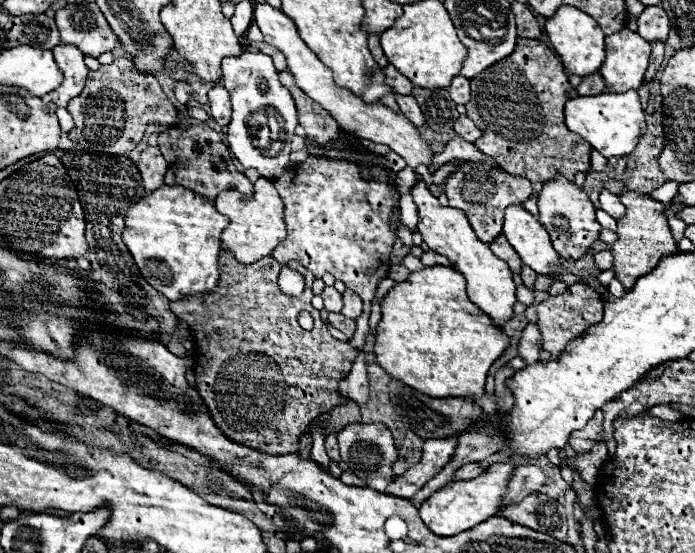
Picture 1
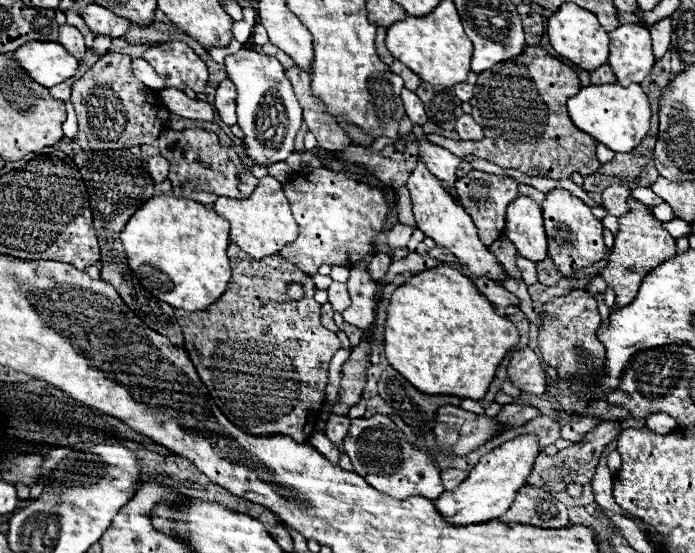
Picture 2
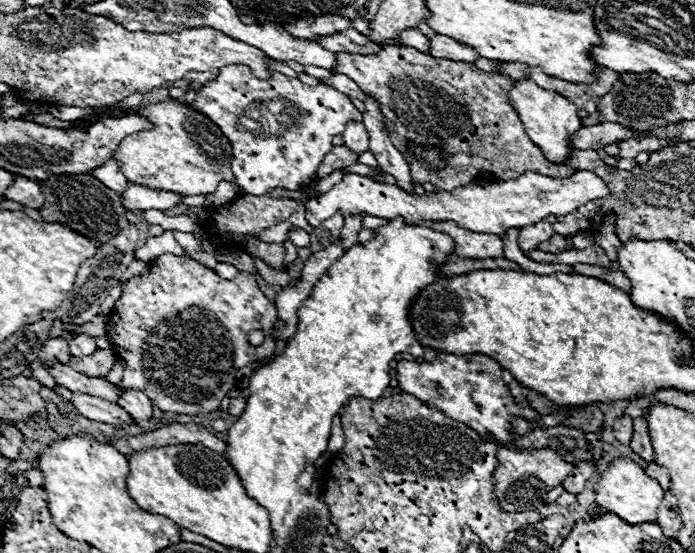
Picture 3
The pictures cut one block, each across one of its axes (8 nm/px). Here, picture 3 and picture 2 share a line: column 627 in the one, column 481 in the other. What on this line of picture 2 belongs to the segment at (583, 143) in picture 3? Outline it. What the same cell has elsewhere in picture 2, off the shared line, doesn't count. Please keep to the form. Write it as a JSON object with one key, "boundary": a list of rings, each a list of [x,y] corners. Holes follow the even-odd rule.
{"boundary":[[[462,114],[456,120],[456,132],[458,132],[460,140],[480,140],[480,138],[484,138],[482,128],[474,122],[474,118],[470,114]]]}

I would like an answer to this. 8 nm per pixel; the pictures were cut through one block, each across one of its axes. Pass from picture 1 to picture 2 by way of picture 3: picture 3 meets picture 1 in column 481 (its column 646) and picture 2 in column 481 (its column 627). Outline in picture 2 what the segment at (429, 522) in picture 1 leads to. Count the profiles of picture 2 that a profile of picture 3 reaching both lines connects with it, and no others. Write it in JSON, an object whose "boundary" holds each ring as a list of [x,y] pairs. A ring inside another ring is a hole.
{"boundary":[[[522,434],[482,456],[480,462],[470,470],[468,478],[456,490],[444,492],[434,500],[436,508],[440,508],[440,514],[444,514],[444,518],[448,518],[452,524],[472,524],[500,518],[512,506],[516,492],[526,486],[534,460],[540,454],[538,440],[540,438],[536,434]]]}

